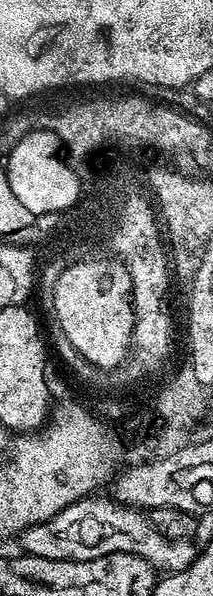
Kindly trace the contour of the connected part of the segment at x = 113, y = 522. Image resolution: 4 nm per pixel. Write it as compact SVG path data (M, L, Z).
M92 496L74 502L57 516L36 526L30 526L18 535L19 550L24 554L41 556L45 560L97 560L110 554L132 554L146 560L159 572L174 572L189 568L197 555L197 546L191 540L169 540L153 528L150 517L144 511L125 506L114 497Z

